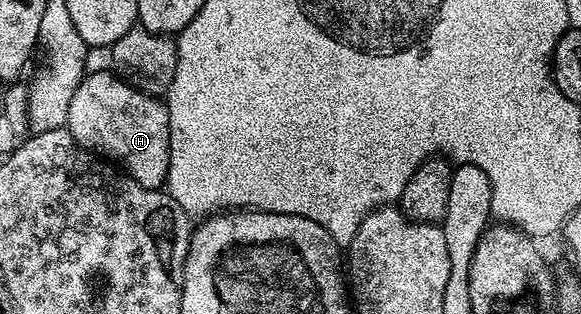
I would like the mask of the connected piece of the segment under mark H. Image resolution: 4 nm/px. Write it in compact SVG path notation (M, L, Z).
M106 69L95 75L87 74L76 93L72 93L72 106L68 108L65 130L70 132L70 136L84 150L92 151L115 164L122 163L118 164L121 170L140 185L156 191L165 184L170 164L170 122L166 104L161 98L146 95L134 87L129 87L123 79Z

